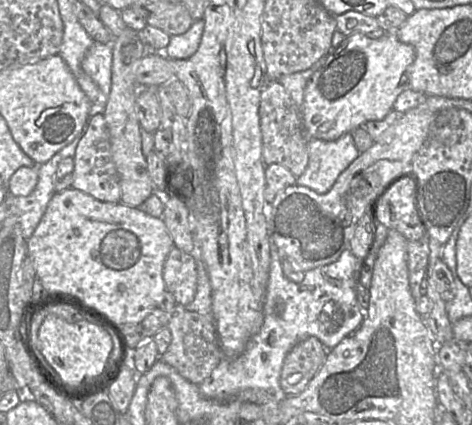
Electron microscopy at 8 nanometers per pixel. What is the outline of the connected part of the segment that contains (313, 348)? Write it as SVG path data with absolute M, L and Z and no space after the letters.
M316 337L298 342L287 354L280 375L280 391L285 396L302 393L324 363L328 348Z

